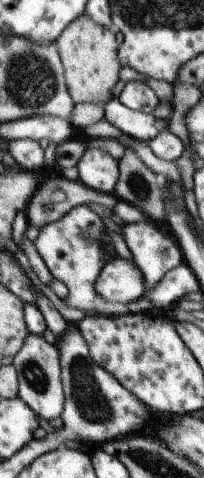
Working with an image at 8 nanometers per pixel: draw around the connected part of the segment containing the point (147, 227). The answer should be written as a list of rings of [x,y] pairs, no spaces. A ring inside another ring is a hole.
[[[143,221],[136,223],[126,223],[122,227],[122,239],[128,247],[130,254],[133,258],[133,264],[137,267],[137,270],[142,274],[143,287],[145,292],[138,300],[134,300],[134,303],[129,303],[127,310],[129,314],[140,314],[140,312],[152,312],[151,303],[147,300],[147,292],[152,289],[163,278],[163,275],[172,268],[179,266],[184,262],[181,250],[176,244],[173,236],[170,232],[166,232],[163,228],[160,228],[152,222]]]

